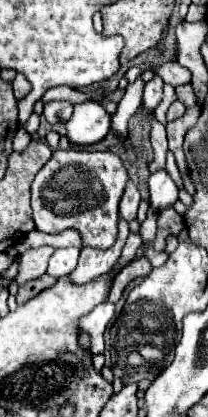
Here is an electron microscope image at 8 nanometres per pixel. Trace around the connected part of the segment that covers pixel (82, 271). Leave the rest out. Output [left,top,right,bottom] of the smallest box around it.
[70,217,130,285]

